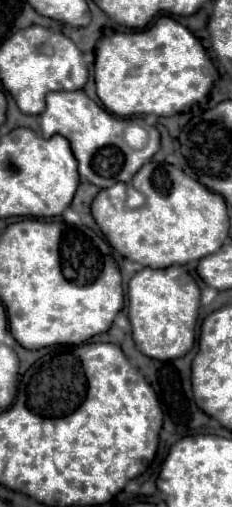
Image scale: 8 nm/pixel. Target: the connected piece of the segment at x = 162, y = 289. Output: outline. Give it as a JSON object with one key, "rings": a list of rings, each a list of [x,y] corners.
{"rings":[[[181,267],[137,271],[129,281],[129,321],[137,349],[151,359],[183,357],[195,343],[195,323],[199,315],[199,285],[191,273]]]}

